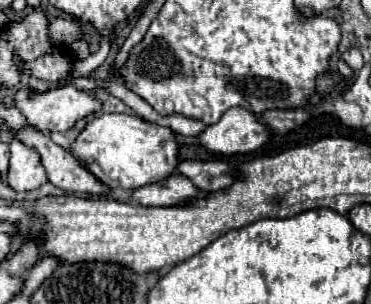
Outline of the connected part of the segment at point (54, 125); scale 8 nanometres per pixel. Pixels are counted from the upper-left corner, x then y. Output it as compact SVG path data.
M74 86L56 88L56 90L50 90L50 92L44 92L44 94L18 90L16 92L16 100L18 100L18 110L40 132L66 132L78 120L82 120L82 118L86 118L90 114L96 114L102 108L102 100L98 96L94 96L90 92L84 92L84 90L78 90Z

